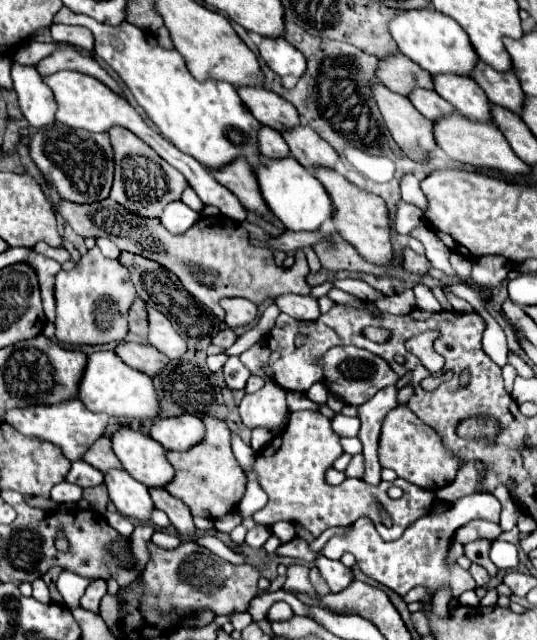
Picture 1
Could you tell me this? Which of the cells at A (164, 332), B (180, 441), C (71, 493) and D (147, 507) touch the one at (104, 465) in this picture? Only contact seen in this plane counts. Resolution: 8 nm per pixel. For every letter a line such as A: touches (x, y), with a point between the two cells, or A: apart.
A: apart
B: apart
C: apart
D: touches (113, 470)

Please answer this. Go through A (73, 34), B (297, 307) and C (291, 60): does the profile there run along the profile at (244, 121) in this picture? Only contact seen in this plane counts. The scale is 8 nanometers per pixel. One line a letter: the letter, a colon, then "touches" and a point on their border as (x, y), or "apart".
A: touches (80, 25)
B: apart
C: apart

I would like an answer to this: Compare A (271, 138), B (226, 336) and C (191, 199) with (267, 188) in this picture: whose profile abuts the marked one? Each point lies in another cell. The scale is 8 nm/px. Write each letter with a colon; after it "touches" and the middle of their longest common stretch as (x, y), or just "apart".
A: touches (274, 158)
B: apart
C: apart

